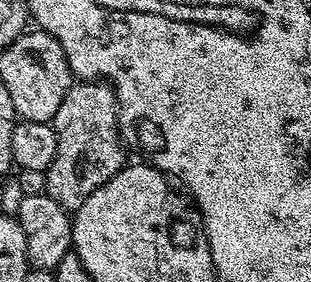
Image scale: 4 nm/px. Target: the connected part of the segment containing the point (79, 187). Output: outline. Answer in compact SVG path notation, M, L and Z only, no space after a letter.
M104 81L73 82L66 97L62 97L62 105L58 105L58 113L54 113L51 125L56 134L56 152L46 172L46 193L54 197L65 211L75 213L94 189L110 181L110 177L126 166L124 147L120 144L122 136L116 92Z

